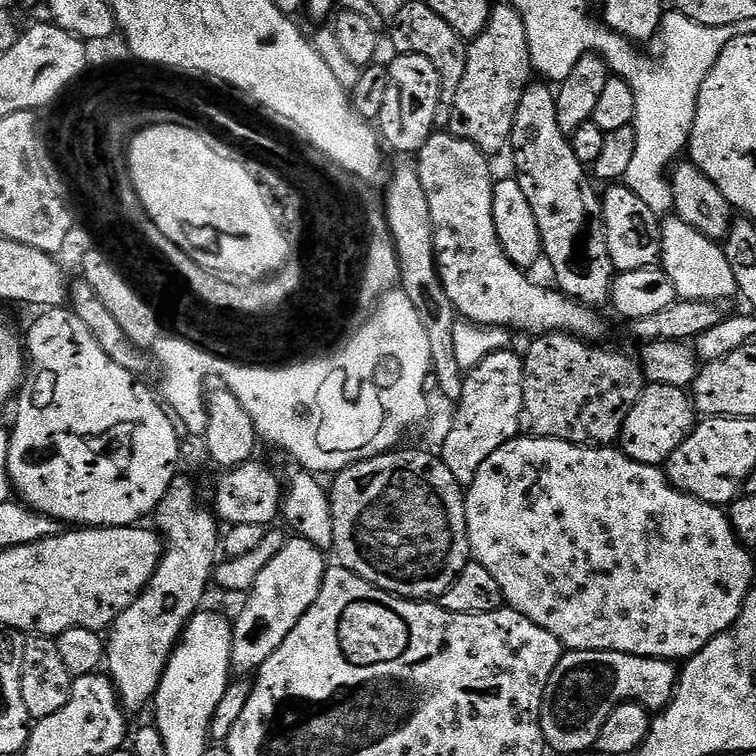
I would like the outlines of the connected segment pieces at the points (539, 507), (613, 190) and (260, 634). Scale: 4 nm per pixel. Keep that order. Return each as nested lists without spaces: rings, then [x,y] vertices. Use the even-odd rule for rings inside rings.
[[[527,434],[506,442],[474,474],[474,482],[467,485],[466,526],[468,550],[471,559],[486,566],[502,586],[507,607],[522,613],[542,630],[554,634],[558,642],[574,652],[625,652],[635,656],[649,656],[659,660],[684,662],[697,656],[718,634],[722,634],[740,617],[744,599],[753,591],[753,553],[741,544],[728,521],[723,507],[707,504],[693,496],[679,492],[667,475],[655,464],[634,462],[615,447],[583,448],[580,444],[567,444],[561,440],[542,440]]]
[[[612,182],[607,185],[608,189],[603,189],[602,203],[604,206],[604,225],[606,226],[606,246],[610,246],[610,258],[612,265],[615,266],[617,273],[629,272],[630,270],[642,270],[643,268],[653,267],[660,259],[660,225],[661,217],[654,214],[654,210],[650,210],[650,206],[646,206],[646,202],[642,202],[642,198],[638,198],[638,194],[634,194],[634,190],[630,190],[627,184],[623,182]]]
[[[285,539],[282,550],[258,574],[258,582],[243,597],[244,609],[234,616],[232,626],[232,671],[237,677],[248,678],[290,638],[290,630],[298,626],[302,614],[314,606],[318,590],[322,590],[326,563],[325,553],[308,540]]]

